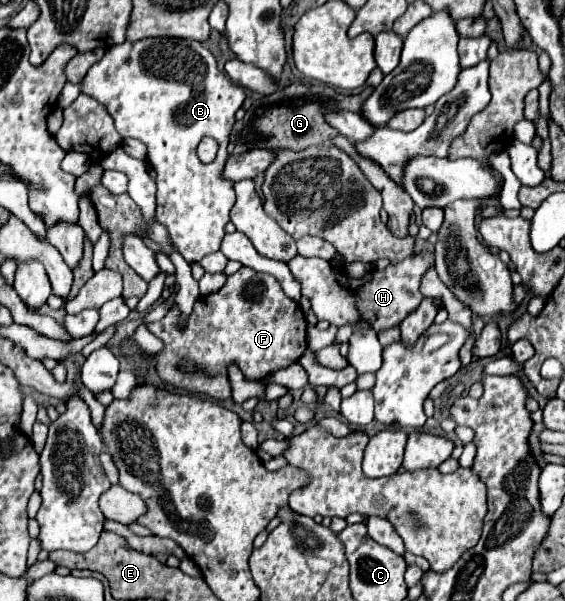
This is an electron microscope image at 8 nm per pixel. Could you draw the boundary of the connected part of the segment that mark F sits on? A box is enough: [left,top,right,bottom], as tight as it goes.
[148,267,308,399]

